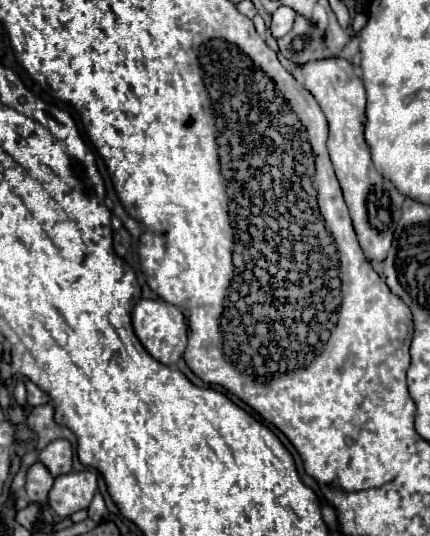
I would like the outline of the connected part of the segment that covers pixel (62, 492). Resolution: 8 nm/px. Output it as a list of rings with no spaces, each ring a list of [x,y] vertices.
[[[79,471],[55,479],[49,491],[49,505],[59,517],[69,517],[79,509],[87,509],[97,491],[97,473]]]

